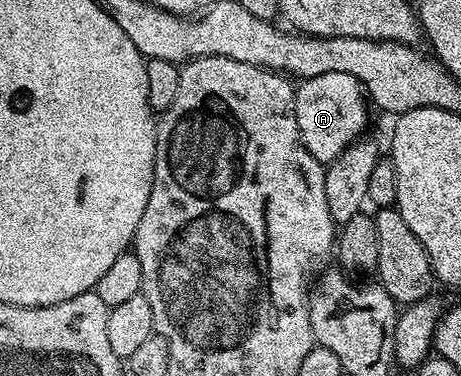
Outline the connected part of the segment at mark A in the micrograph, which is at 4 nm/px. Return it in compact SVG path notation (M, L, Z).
M324 72L320 76L312 76L305 79L294 91L294 111L296 112L296 124L300 128L300 140L308 152L317 162L329 164L340 156L352 143L363 137L362 129L366 126L366 106L368 98L362 89L362 85L348 72Z

